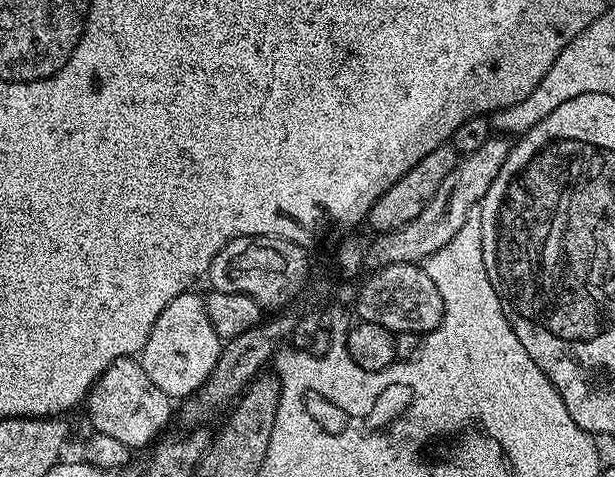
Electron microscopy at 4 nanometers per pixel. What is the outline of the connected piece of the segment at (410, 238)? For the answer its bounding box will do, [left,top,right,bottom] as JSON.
[365,135,512,267]

